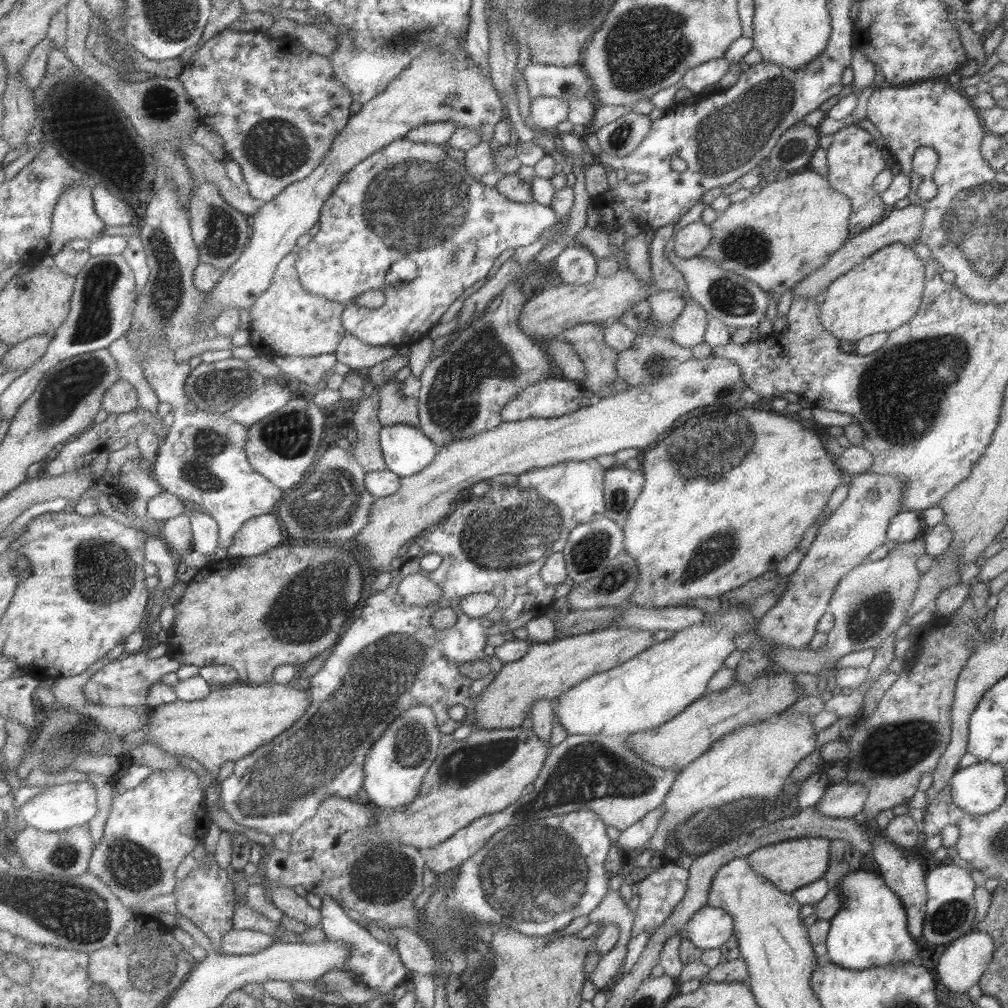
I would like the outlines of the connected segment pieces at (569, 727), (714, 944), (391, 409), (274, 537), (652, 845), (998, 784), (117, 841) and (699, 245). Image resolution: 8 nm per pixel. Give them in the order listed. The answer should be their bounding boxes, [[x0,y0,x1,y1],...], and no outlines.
[[553,606,757,735],[684,904,733,951],[380,380,420,426],[227,512,287,558],[641,714,816,854],[949,761,1007,815],[89,765,211,908],[673,219,713,259]]

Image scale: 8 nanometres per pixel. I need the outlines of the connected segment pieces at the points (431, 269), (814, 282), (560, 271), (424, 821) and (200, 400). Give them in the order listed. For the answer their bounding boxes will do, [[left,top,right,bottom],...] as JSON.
[[297,139,559,346],[791,204,924,299],[553,245,596,285],[373,727,553,850],[185,357,269,413]]

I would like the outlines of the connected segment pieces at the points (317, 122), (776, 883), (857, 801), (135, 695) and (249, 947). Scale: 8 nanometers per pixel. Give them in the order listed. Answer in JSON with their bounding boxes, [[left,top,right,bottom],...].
[[180,28,355,203],[746,837,829,893],[817,780,867,818],[84,651,181,711],[218,929,276,955]]

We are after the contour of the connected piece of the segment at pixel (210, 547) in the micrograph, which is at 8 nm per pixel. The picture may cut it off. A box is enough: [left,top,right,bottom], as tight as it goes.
[186,505,220,562]

